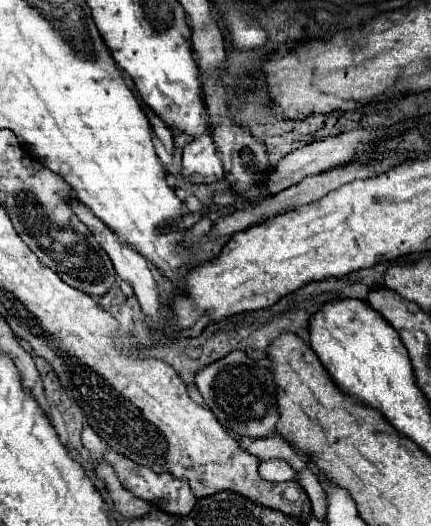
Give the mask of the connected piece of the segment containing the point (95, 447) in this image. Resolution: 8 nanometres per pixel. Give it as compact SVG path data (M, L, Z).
M84 428L82 430L82 444L92 452L94 460L102 460L102 452L106 450L106 446L100 446L100 438L92 428Z

